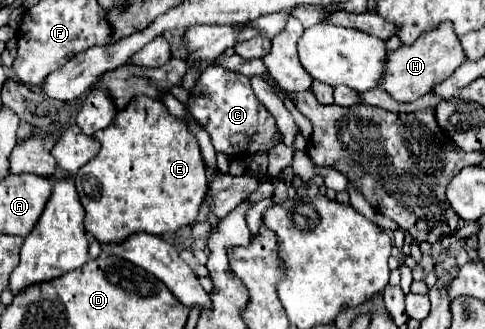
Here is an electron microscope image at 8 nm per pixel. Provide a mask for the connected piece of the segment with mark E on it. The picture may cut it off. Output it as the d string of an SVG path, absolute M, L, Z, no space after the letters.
M134 98L124 110L116 114L112 124L98 130L94 136L100 142L100 152L84 164L76 176L76 190L80 202L86 210L84 228L100 244L120 244L136 232L148 232L154 236L164 236L166 232L176 232L182 226L194 224L208 192L206 164L200 154L196 138L188 132L184 122L172 118L166 106L156 98Z

